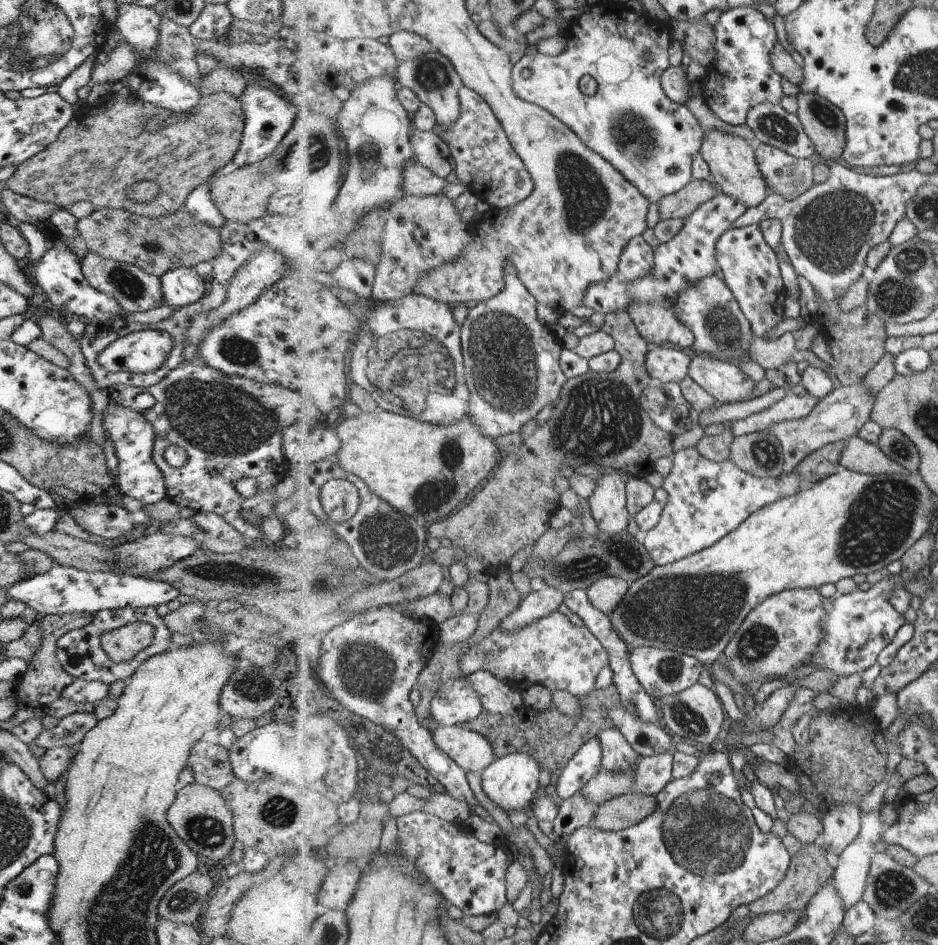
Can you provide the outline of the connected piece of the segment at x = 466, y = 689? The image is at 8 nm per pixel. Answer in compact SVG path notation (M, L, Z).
M463 676L445 682L433 694L430 712L438 725L451 726L476 719L483 708L481 696Z

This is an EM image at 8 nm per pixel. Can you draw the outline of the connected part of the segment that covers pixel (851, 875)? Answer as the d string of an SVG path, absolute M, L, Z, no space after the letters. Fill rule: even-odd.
M888 787L883 793L883 800L880 806L876 809L861 813L861 833L857 836L857 840L851 844L851 847L847 848L847 851L843 852L843 855L835 860L836 868L833 880L836 883L839 895L843 898L845 909L851 909L856 903L862 901L863 894L866 891L872 860L876 856L875 844L884 840L883 832L886 831L883 829L883 821L880 820L881 817L883 817L883 812L891 809L894 806L894 802L899 803L900 806L902 801L904 802L905 800L909 800L909 798L913 798L912 795L907 793L905 798L898 801L896 796L897 789L894 787Z

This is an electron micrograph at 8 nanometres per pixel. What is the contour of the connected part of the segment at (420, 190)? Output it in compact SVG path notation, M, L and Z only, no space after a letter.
M411 162L406 165L404 171L403 188L406 196L445 195L444 192L450 180L437 176L420 162Z

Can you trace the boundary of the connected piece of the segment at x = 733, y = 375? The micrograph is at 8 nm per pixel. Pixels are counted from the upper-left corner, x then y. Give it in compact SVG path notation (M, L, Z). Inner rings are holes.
M694 354L689 375L721 403L749 400L757 386L736 362L725 362L709 354Z

